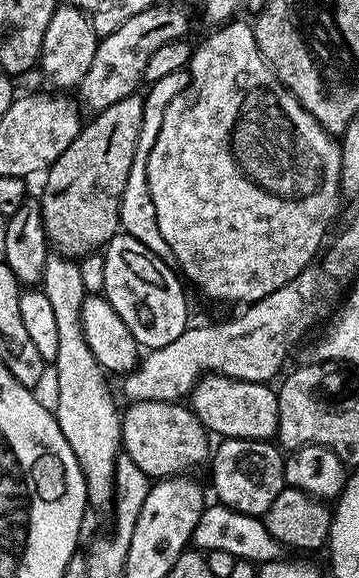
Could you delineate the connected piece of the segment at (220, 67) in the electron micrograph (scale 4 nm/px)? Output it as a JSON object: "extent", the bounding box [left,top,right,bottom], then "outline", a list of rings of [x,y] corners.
{"extent":[142,21,342,304],"outline":[[[240,21],[223,23],[219,28],[211,31],[212,35],[201,46],[197,45],[193,49],[190,63],[192,83],[181,92],[180,99],[173,106],[165,108],[160,131],[152,142],[152,151],[148,154],[148,163],[142,167],[142,173],[150,184],[150,196],[154,200],[154,212],[158,216],[158,228],[162,232],[162,240],[170,244],[170,252],[179,273],[189,283],[192,281],[206,297],[213,298],[216,302],[251,304],[262,300],[270,292],[282,288],[287,282],[298,277],[306,267],[312,265],[325,245],[326,235],[329,233],[328,225],[331,224],[336,209],[338,209],[337,214],[341,209],[342,195],[339,141],[333,135],[327,134],[322,124],[318,124],[318,120],[314,120],[314,116],[310,116],[310,112],[302,108],[300,101],[277,80],[272,67],[260,55],[255,29],[249,23],[247,26]]]}

